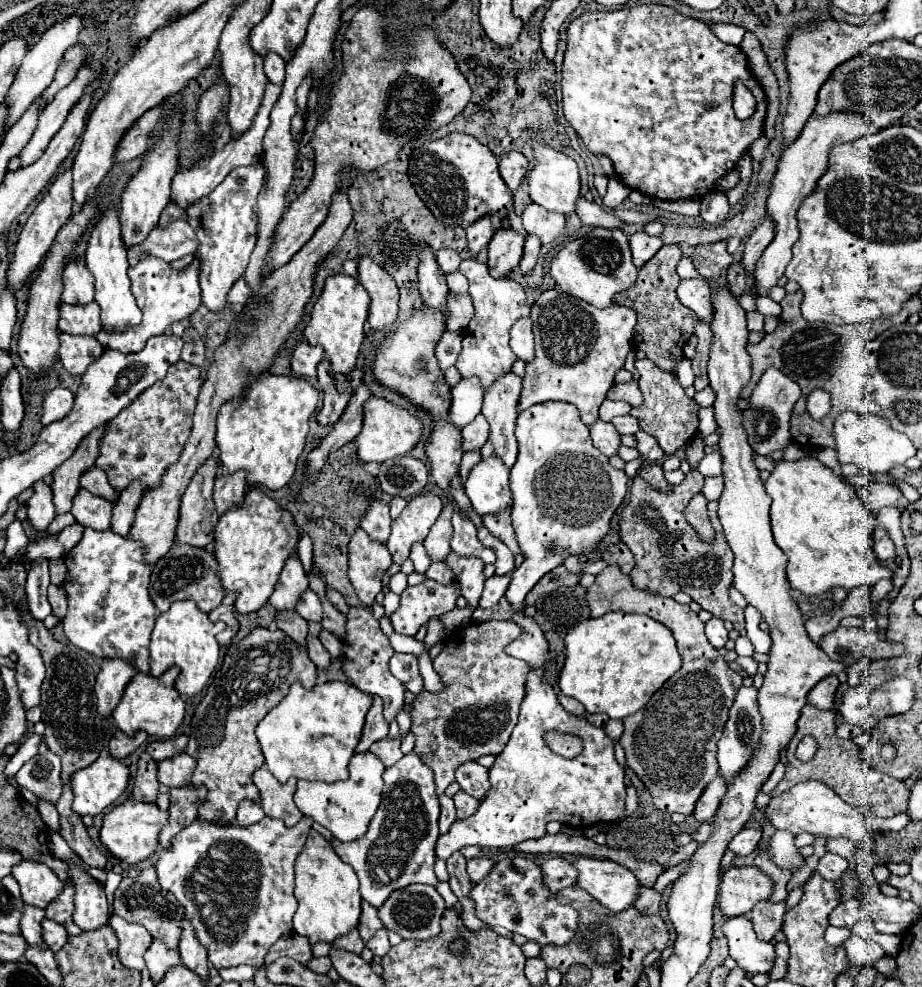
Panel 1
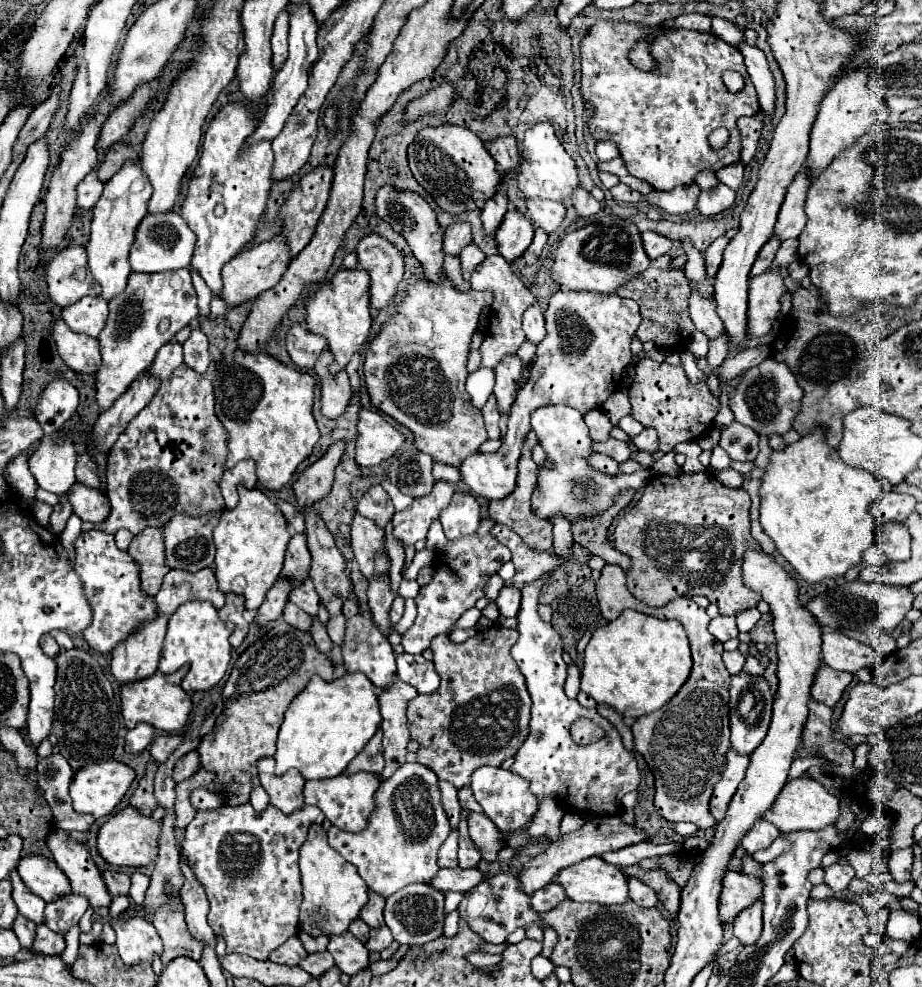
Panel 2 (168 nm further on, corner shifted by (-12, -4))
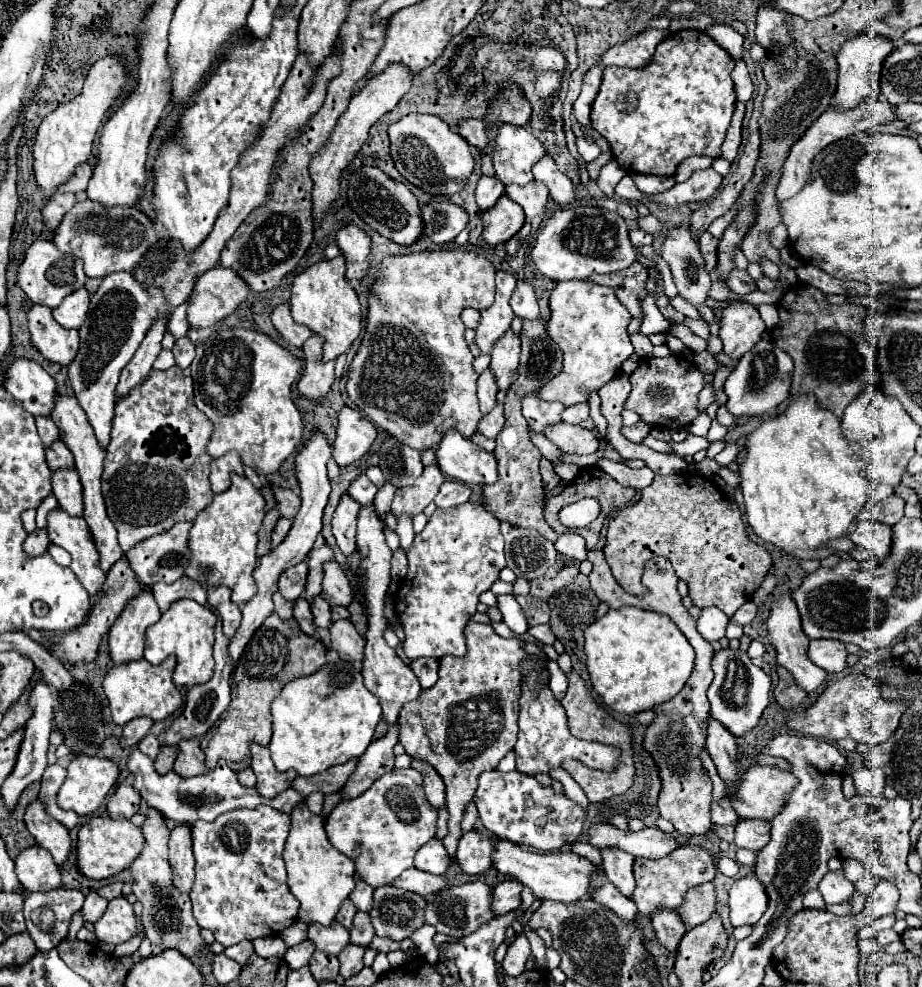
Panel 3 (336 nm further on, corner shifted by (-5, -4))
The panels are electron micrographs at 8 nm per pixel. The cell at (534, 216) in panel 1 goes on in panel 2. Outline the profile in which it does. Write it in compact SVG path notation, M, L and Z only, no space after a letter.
M527 199L527 209L533 225L545 229L547 233L553 233L565 219L565 207L557 201Z

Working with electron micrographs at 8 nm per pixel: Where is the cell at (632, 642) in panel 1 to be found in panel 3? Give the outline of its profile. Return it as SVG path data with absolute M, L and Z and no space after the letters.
M638 607L610 609L584 631L586 667L594 691L612 711L634 715L670 701L694 669L694 651L676 623Z

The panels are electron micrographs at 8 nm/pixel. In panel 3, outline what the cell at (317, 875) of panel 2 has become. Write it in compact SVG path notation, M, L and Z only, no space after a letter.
M306 803L294 807L290 815L290 835L284 847L284 861L288 871L288 887L300 901L298 919L304 923L330 925L338 911L338 905L348 899L354 889L354 861L332 847L324 831L324 819L310 813Z

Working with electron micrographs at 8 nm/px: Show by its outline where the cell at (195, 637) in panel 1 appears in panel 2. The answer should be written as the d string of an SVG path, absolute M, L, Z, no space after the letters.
M209 601L183 603L169 617L163 653L161 653L161 661L159 661L159 671L161 673L175 673L181 665L189 663L191 667L189 667L181 687L187 693L209 691L211 687L215 687L223 679L223 675L229 667L229 661L231 661L229 637L231 637L231 633L233 633L233 625L221 621L217 615L217 609Z

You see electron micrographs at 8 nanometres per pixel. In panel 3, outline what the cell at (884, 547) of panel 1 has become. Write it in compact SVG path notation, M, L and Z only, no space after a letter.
M860 521L856 531L848 535L854 545L866 549L874 557L886 557L892 543L892 527L878 521Z

